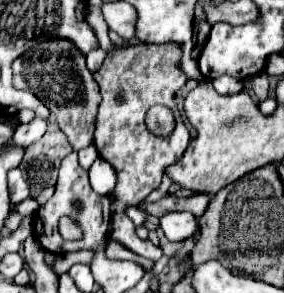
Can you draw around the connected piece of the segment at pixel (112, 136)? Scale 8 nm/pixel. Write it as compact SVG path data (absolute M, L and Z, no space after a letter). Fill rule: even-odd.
M132 44L116 48L112 56L106 56L100 70L94 74L94 80L98 82L102 90L102 104L98 108L96 116L96 134L94 144L100 152L100 158L110 162L118 174L116 188L112 192L112 232L110 238L126 246L138 256L160 260L162 250L154 246L150 240L142 240L134 232L132 220L124 214L124 208L128 204L140 204L152 190L160 186L160 180L164 176L164 168L168 164L174 164L184 148L190 142L190 132L186 124L180 118L178 108L174 106L174 94L186 84L186 76L176 70L176 60L180 58L180 50L170 44ZM162 104L168 106L176 116L176 130L170 138L154 136L146 124L146 112L154 106Z

